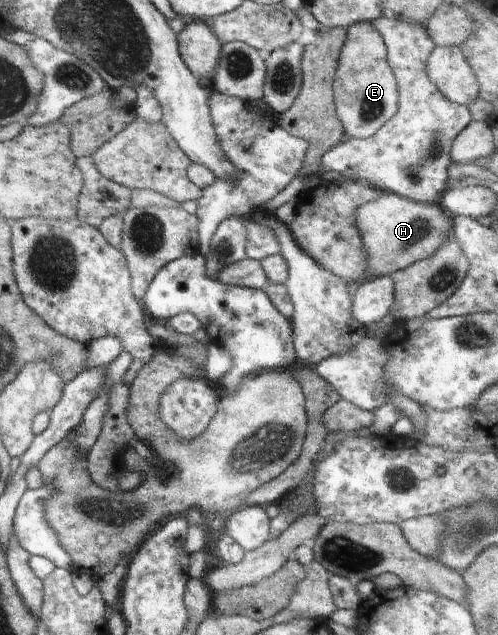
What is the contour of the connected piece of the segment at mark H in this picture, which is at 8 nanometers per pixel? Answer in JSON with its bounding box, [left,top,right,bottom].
[354,191,454,279]

